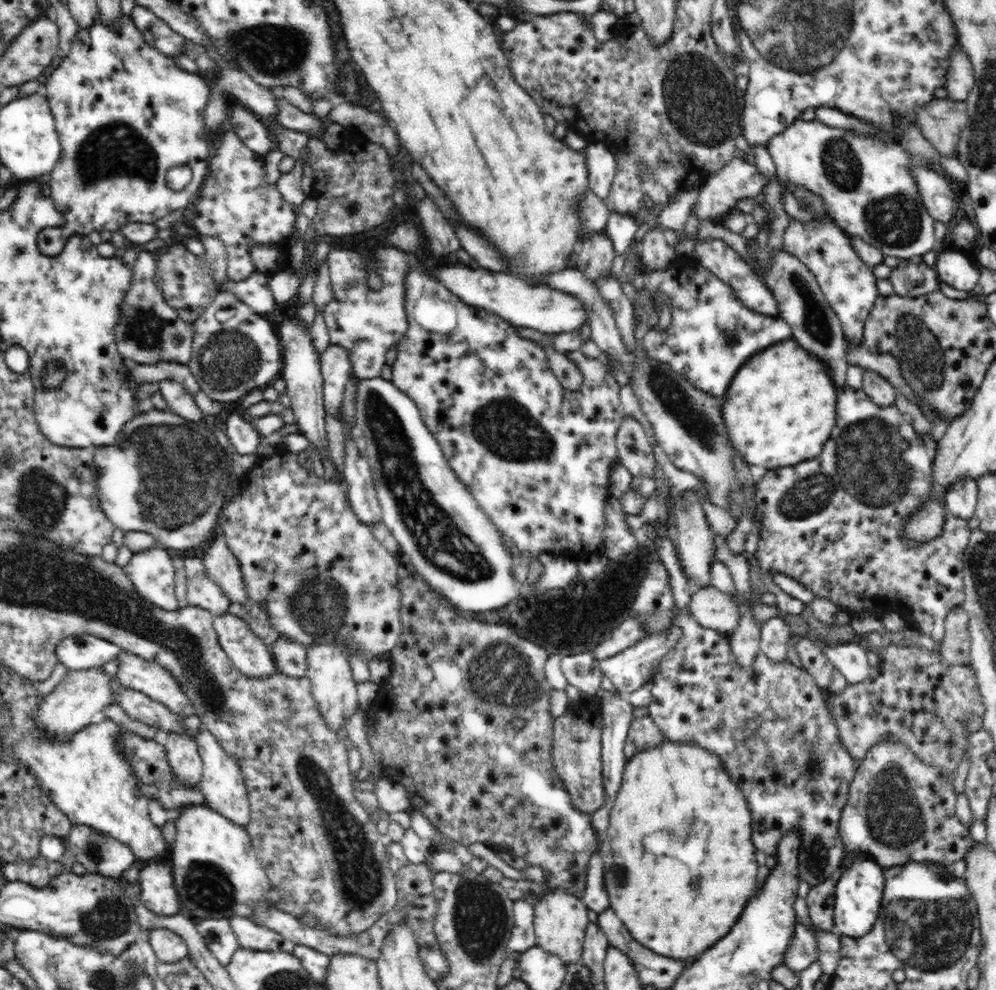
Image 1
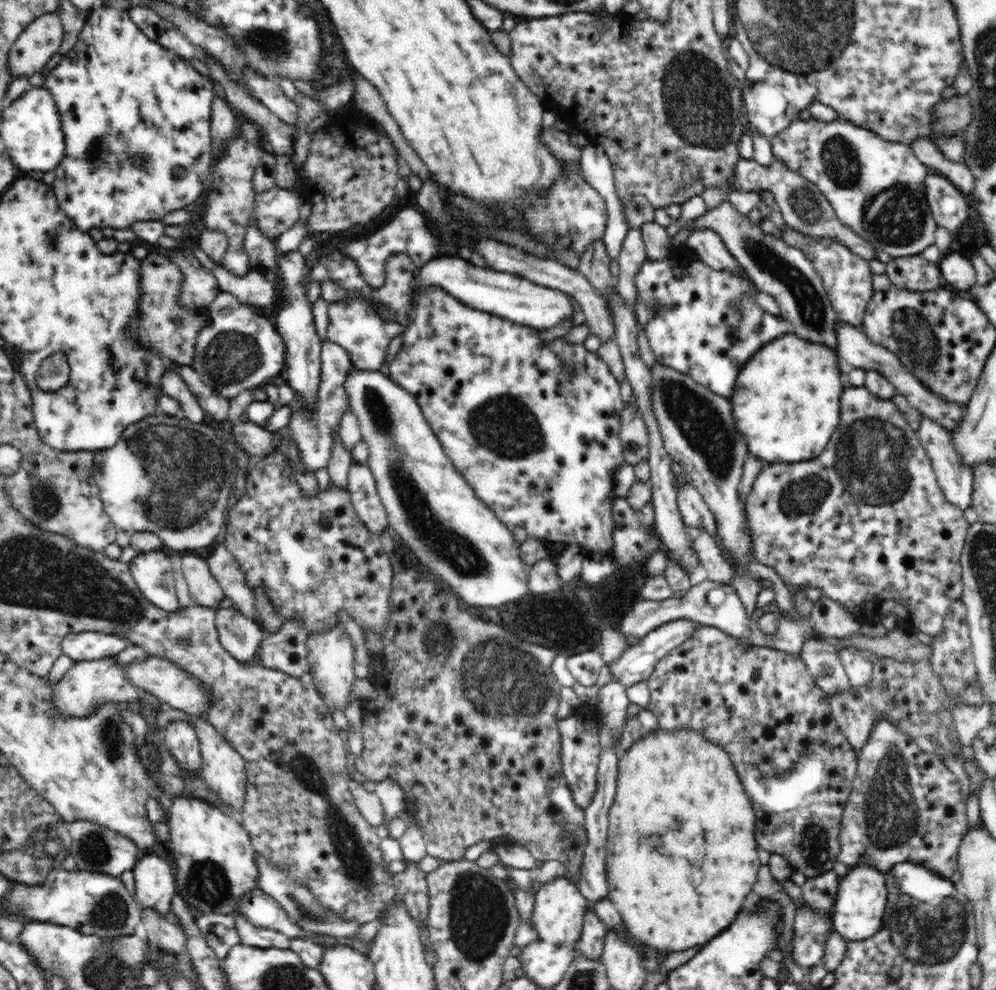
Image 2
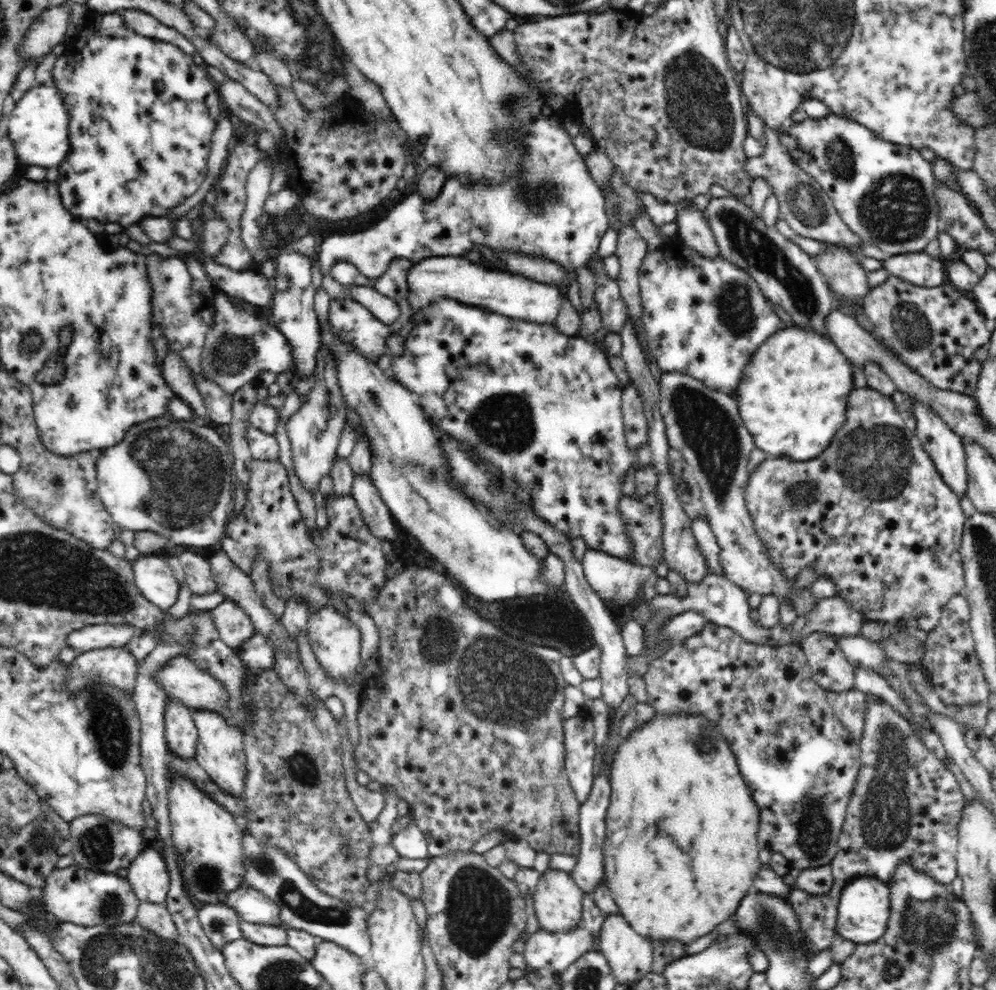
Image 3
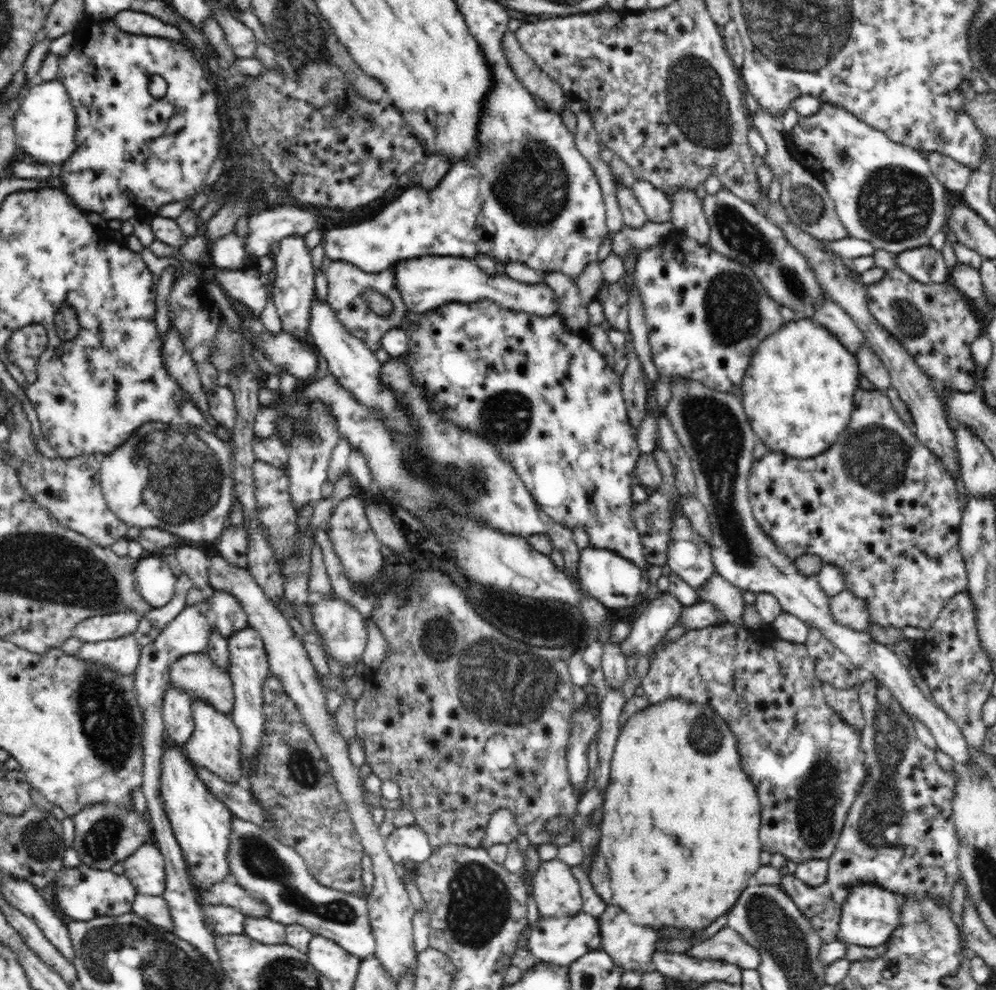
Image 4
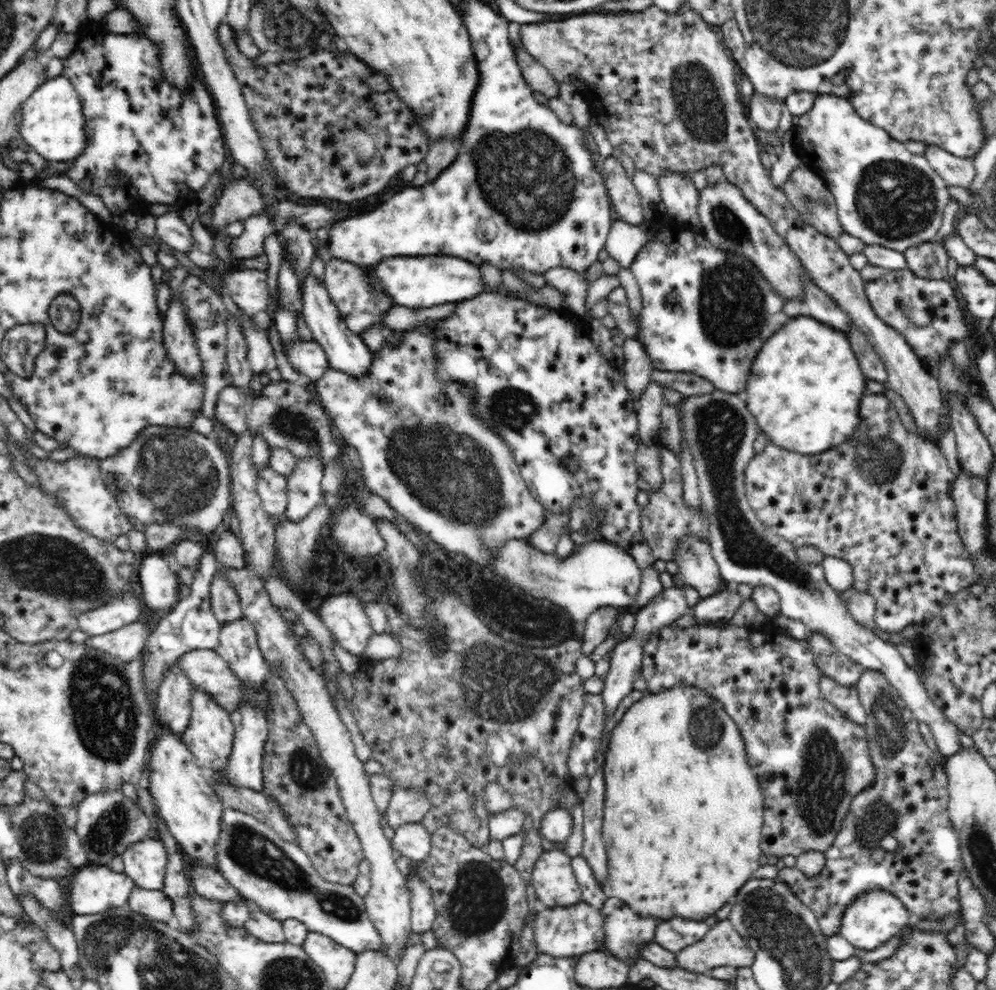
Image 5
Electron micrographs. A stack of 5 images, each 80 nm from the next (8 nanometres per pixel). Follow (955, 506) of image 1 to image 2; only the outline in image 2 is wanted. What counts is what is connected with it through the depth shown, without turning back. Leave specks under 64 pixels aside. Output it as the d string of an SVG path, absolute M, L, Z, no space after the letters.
M922 415L922 420L920 420L920 426L918 426L916 430L916 435L918 435L922 446L928 453L944 498L950 504L961 508L963 511L966 510L968 506L972 507L972 488L974 488L973 472L971 468L968 468L959 459L959 454L956 452L951 432L947 428L940 426L937 422Z

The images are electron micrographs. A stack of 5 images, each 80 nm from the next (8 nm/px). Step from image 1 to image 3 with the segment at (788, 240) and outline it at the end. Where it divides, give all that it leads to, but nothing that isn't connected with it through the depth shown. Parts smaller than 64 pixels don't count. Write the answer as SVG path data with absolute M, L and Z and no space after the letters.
M838 245L830 246L826 252L816 256L818 271L828 284L834 308L852 318L859 316L852 304L857 304L858 309L862 309L863 300L871 290L869 272L862 267L864 258L862 254L851 253Z

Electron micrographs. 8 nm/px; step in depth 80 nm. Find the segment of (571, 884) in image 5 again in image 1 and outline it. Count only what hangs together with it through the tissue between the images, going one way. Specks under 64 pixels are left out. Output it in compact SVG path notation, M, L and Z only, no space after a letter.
M555 889L540 895L533 907L535 945L557 956L566 965L581 962L582 944L584 944L586 928L590 923L588 908L583 903L583 899L564 889Z

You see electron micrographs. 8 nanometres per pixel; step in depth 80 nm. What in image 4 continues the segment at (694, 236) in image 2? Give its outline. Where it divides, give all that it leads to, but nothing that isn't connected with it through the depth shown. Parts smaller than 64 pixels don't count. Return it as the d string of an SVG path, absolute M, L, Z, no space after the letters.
M679 189L669 197L672 212L670 221L680 232L693 238L702 247L709 245L710 225L703 211L702 201L694 190Z

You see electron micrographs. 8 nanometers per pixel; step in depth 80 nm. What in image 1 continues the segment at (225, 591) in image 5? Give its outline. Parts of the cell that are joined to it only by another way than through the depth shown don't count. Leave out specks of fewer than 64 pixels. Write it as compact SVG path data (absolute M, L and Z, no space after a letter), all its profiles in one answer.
M226 612L216 616L213 625L220 646L242 674L250 678L266 678L278 674L272 651L252 632L244 618Z

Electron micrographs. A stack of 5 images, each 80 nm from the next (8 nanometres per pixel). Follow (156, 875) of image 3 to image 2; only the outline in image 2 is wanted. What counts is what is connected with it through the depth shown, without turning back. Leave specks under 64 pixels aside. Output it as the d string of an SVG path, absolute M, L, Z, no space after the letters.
M156 853L141 855L134 866L135 899L143 906L167 914L177 884L172 866Z

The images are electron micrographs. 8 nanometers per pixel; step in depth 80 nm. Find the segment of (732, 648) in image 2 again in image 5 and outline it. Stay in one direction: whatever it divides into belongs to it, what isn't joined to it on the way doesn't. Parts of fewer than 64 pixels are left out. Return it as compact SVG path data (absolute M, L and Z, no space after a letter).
M675 622L670 626L658 630L657 635L650 634L644 647L644 656L642 658L641 674L646 680L645 692L662 692L666 688L672 688L676 684L684 684L685 686L695 686L700 690L704 690L705 694L716 699L725 708L725 711L730 715L730 718L738 725L738 730L742 733L744 745L746 745L746 753L748 753L748 761L750 767L754 769L754 773L758 776L759 783L764 795L764 816L763 825L761 828L761 849L763 854L782 858L785 856L800 857L802 852L814 850L824 853L828 850L834 840L836 834L842 828L842 820L850 809L850 804L855 800L855 797L871 786L875 779L876 772L874 764L870 757L868 748L868 740L866 735L866 726L855 724L854 721L848 720L819 690L820 676L822 672L815 663L815 658L809 644L805 640L796 640L793 637L784 634L772 638L770 642L758 644L754 646L752 642L748 642L744 638L744 628L736 628L736 626L728 626L728 628L714 628L714 626L691 626L685 629L677 629Z

